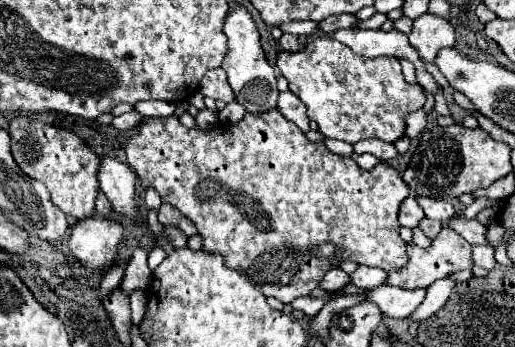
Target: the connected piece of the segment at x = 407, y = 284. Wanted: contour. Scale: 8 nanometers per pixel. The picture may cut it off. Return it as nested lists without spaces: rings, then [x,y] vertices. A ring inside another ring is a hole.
[[[442,227],[442,231],[432,239],[428,249],[420,249],[414,243],[406,243],[406,255],[408,255],[408,263],[404,267],[400,267],[396,273],[388,273],[388,279],[384,281],[386,285],[394,285],[394,287],[402,287],[402,289],[418,289],[418,287],[430,287],[436,279],[442,279],[450,273],[456,271],[464,271],[464,269],[472,269],[472,246],[466,243],[456,231]]]

